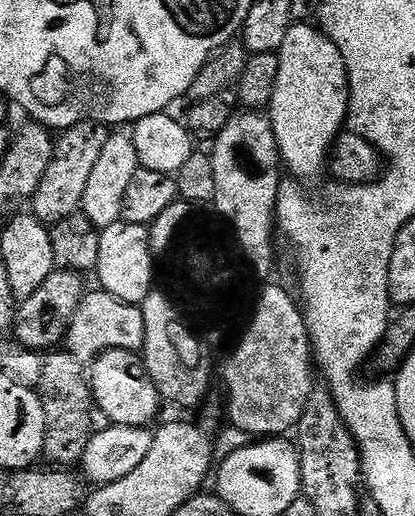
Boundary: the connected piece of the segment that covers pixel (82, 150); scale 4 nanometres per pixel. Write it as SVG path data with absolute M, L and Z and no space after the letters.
M89 119L65 128L57 136L52 161L46 166L40 185L32 196L32 213L41 223L53 225L64 221L64 217L79 214L84 189L88 186L88 177L96 166L96 161L100 161L100 153L104 145L108 145L111 133L111 128L107 124Z

